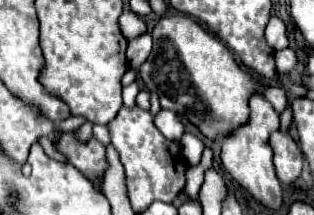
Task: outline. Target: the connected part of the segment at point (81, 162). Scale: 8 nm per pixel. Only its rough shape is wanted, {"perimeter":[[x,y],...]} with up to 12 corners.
{"perimeter":[[64,134],[56,148],[86,176],[102,178],[104,146]]}

